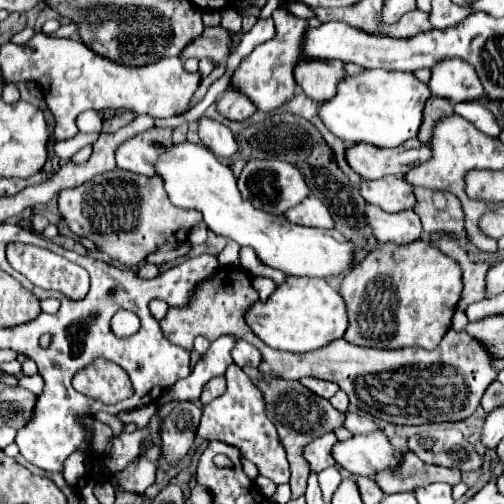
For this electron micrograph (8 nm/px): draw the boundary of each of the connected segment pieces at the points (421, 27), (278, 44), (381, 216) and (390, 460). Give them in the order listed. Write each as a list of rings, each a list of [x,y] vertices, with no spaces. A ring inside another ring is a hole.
[[[419,9],[405,13],[395,25],[383,25],[383,33],[389,37],[413,37],[427,29],[431,29],[429,15]]]
[[[285,9],[273,11],[273,21],[277,27],[277,35],[271,41],[257,45],[251,55],[247,55],[241,61],[241,65],[235,69],[231,83],[229,83],[239,93],[247,95],[247,99],[257,107],[257,111],[263,111],[263,113],[275,111],[293,99],[295,89],[297,89],[293,69],[297,61],[305,59],[303,57],[303,37],[307,31],[307,21],[291,15]]]
[[[367,205],[365,215],[373,235],[383,243],[405,245],[423,237],[421,221],[411,209],[401,213],[387,213],[375,205]]]
[[[383,431],[369,435],[355,435],[349,441],[339,441],[333,451],[337,465],[353,475],[375,477],[375,473],[385,469],[395,469],[401,463],[401,455],[393,451],[393,445]]]

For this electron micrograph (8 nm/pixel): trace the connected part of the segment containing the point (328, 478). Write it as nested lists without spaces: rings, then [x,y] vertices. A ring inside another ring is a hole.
[[[327,467],[323,471],[317,474],[319,485],[321,485],[321,491],[323,491],[323,497],[325,501],[329,503],[331,501],[331,495],[335,493],[337,485],[341,483],[341,475],[337,471],[337,467]]]

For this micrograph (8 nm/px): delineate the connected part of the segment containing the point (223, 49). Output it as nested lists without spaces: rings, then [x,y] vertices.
[[[207,27],[201,37],[197,37],[195,41],[191,41],[183,53],[181,59],[213,59],[217,63],[227,61],[231,53],[231,43],[229,43],[229,31],[223,27]]]

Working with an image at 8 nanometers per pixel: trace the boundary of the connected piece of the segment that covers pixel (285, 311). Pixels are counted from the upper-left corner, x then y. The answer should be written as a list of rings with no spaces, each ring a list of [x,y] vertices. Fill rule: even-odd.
[[[287,277],[283,285],[263,303],[253,303],[245,313],[247,325],[269,347],[289,353],[309,353],[341,339],[347,331],[347,307],[339,291],[325,279]]]

